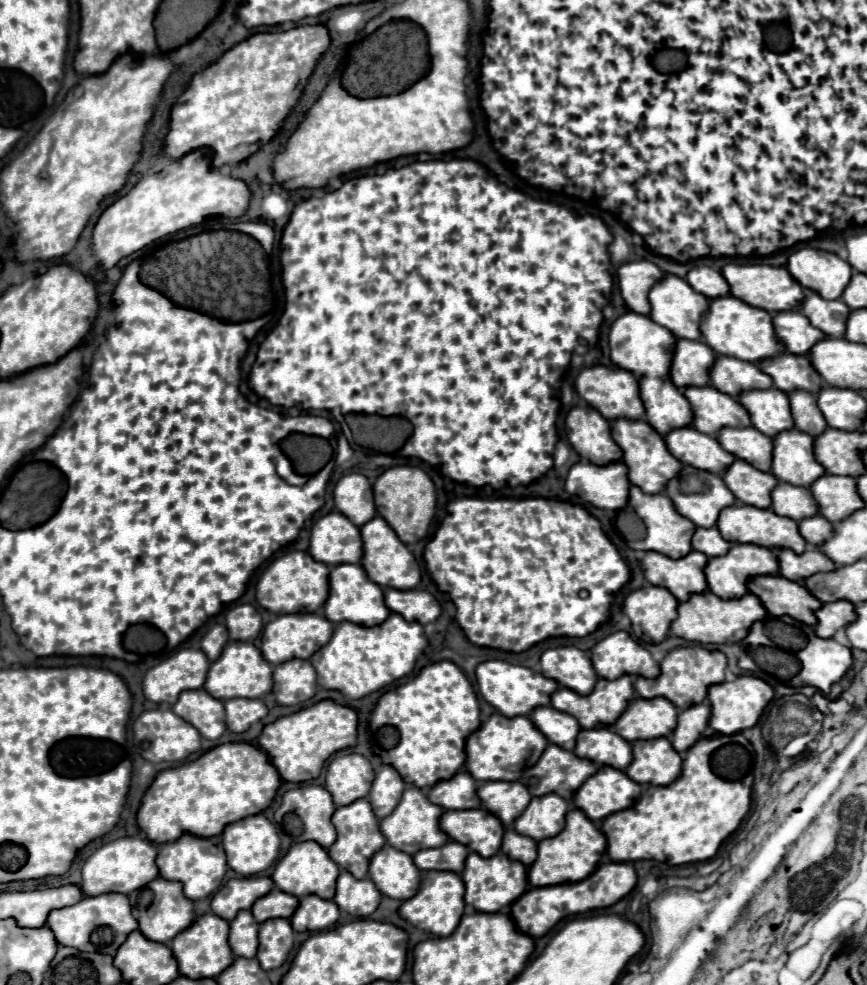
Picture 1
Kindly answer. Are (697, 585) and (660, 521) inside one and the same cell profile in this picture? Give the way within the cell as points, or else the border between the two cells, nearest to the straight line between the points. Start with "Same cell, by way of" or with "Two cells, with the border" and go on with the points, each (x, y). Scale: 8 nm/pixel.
Two cells, with the border (642, 553), (645, 551), (654, 551), (659, 552), (660, 554), (664, 554), (664, 556), (668, 556), (668, 558), (678, 559), (687, 556), (693, 549)

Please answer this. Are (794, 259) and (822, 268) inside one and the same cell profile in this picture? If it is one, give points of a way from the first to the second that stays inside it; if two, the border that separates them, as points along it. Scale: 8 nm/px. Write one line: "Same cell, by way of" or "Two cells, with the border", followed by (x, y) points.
Same cell, by way of (822, 267)

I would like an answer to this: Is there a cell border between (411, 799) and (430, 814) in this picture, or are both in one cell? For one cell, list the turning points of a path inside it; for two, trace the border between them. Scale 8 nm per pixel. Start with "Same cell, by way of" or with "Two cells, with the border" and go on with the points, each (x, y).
Same cell, by way of (423, 805)

